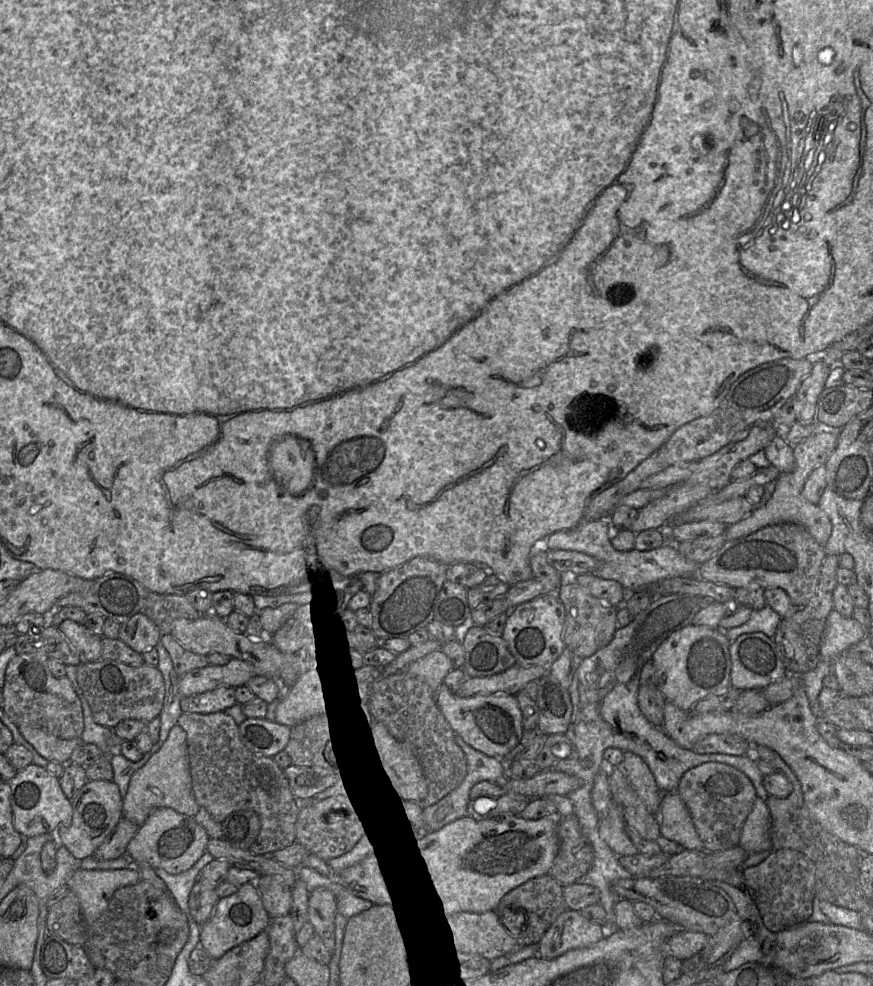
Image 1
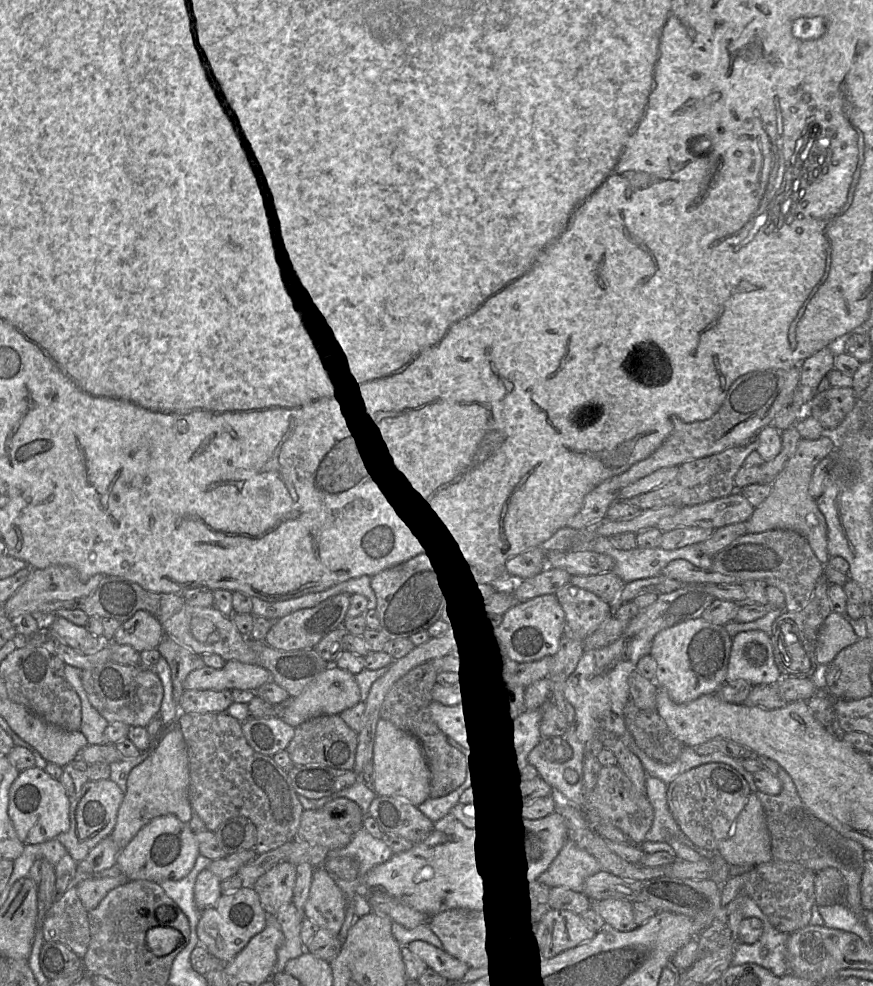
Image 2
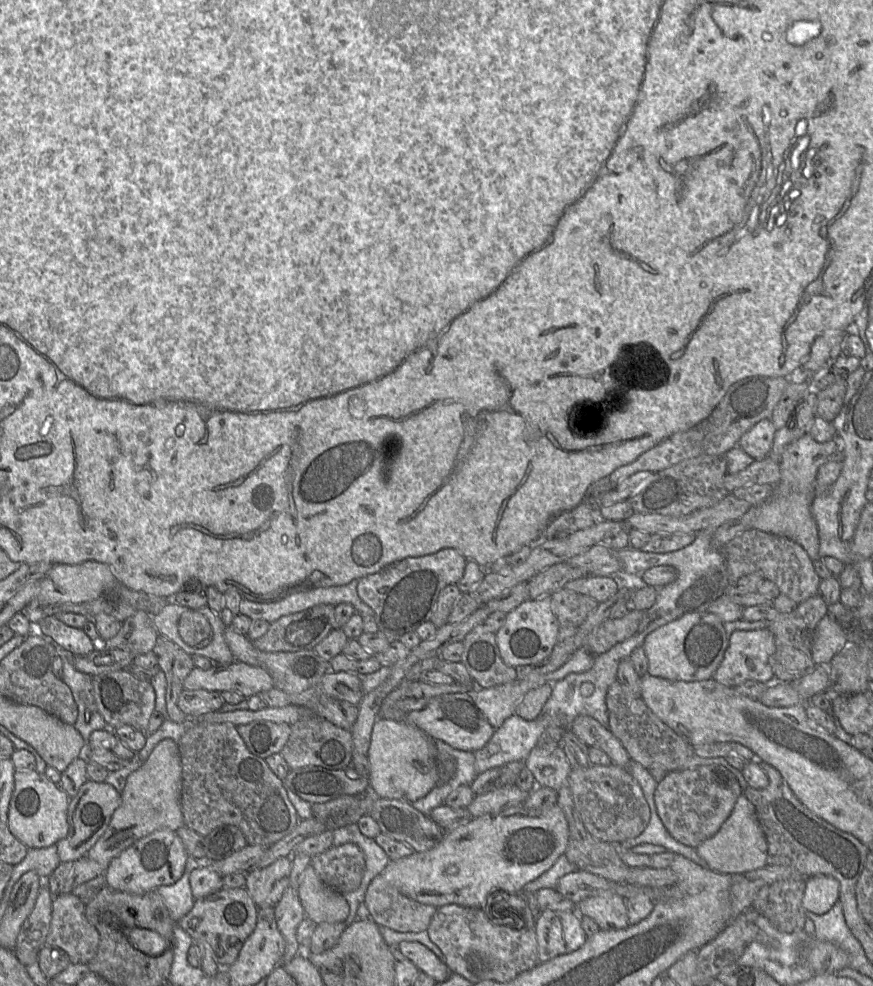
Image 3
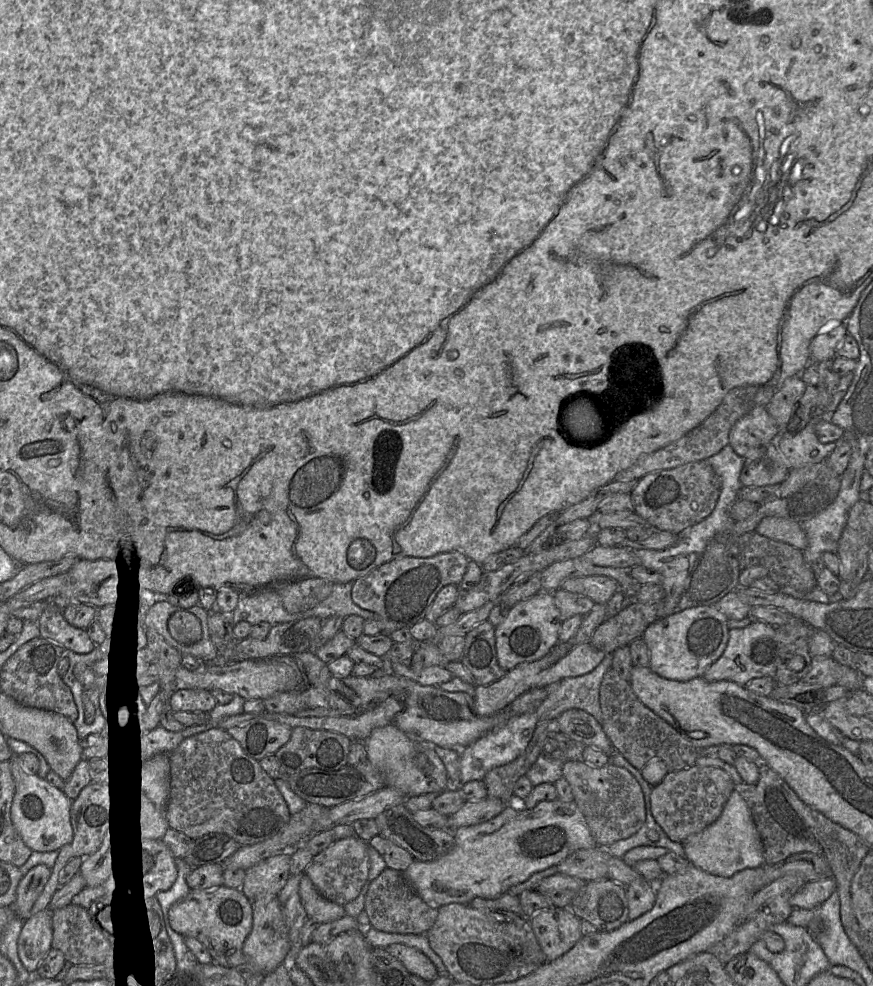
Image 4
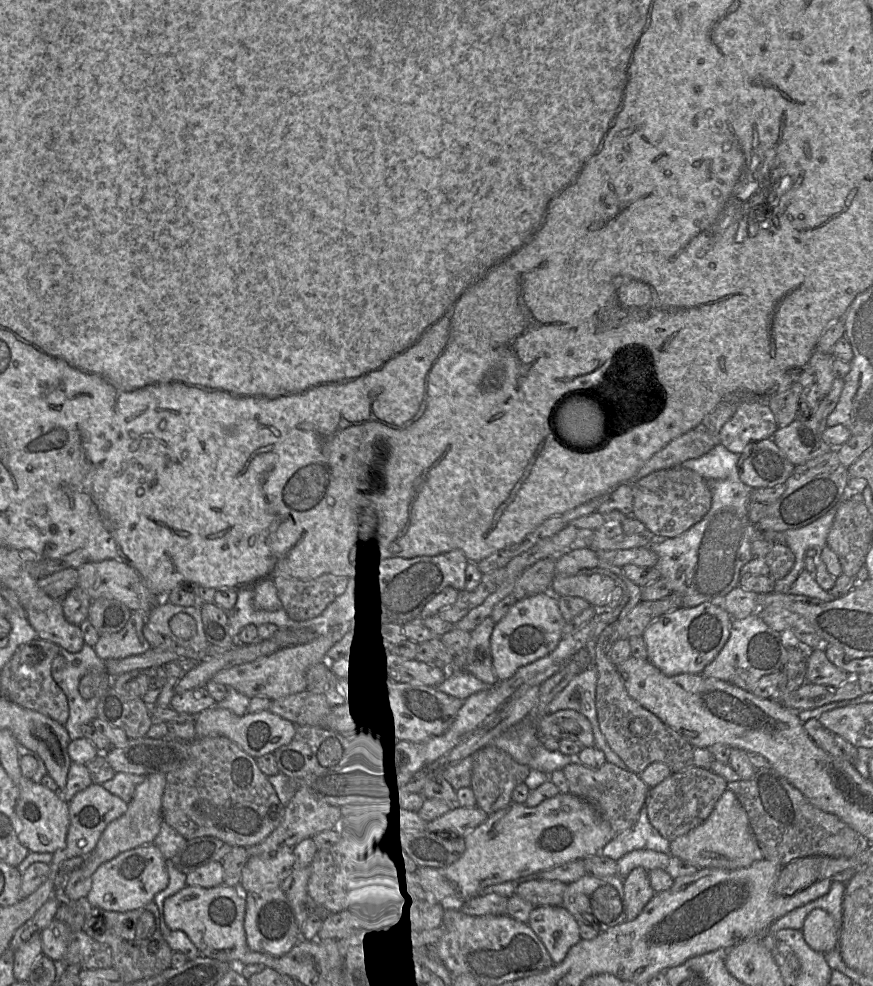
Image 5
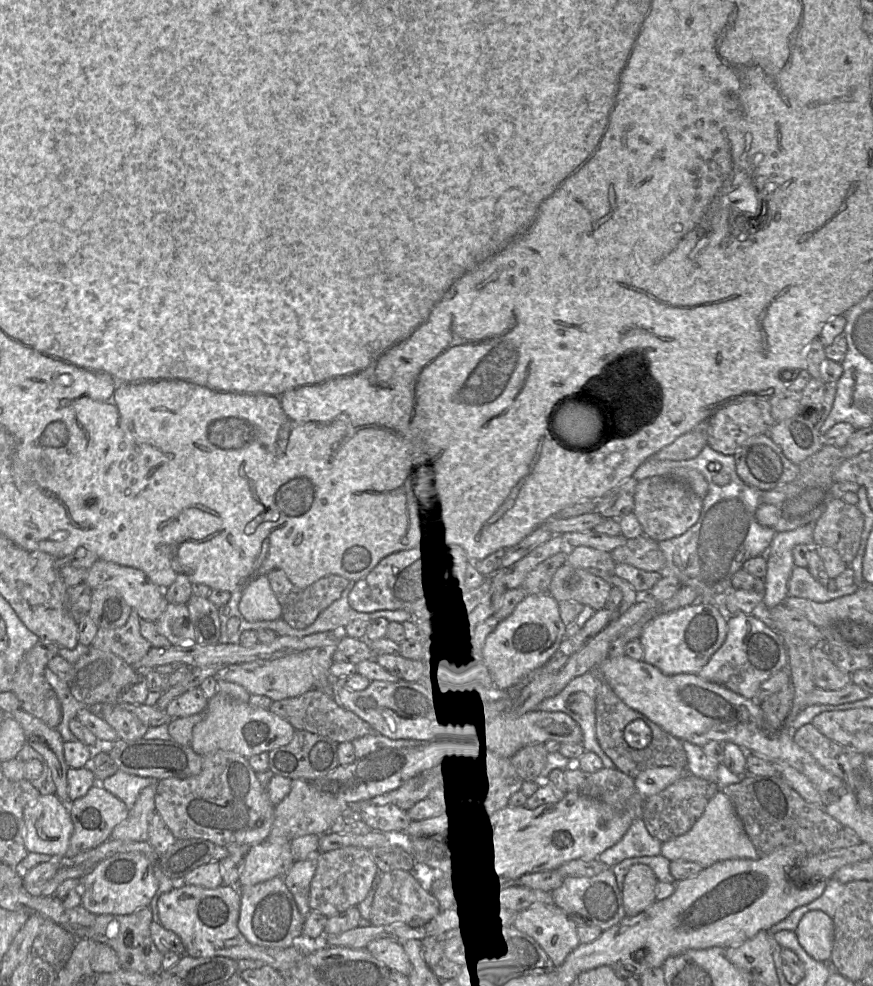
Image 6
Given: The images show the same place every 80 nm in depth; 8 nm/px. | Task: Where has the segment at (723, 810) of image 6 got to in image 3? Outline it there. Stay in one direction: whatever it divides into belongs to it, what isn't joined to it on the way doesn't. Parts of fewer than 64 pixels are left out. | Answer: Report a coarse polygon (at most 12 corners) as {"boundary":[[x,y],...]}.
{"boundary":[[741,795],[719,831],[695,850],[710,870],[767,866],[767,840]]}

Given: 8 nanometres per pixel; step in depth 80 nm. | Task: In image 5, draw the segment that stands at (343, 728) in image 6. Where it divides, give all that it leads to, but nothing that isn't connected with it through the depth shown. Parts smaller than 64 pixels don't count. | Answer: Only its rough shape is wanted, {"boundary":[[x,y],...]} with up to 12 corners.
{"boundary":[[305,690],[270,701],[268,711],[296,727],[327,729],[332,711]]}

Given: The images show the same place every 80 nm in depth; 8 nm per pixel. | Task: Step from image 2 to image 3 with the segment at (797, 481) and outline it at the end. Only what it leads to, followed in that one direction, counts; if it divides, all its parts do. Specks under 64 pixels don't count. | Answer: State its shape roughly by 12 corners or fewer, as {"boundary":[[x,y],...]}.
{"boundary":[[809,433],[790,443],[781,480],[753,528],[800,544],[813,561],[818,469],[837,438]]}

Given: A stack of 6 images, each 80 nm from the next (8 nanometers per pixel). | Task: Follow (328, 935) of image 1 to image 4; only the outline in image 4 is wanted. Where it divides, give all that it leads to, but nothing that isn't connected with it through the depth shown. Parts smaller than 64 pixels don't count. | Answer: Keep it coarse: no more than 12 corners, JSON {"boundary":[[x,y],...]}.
{"boundary":[[306,873],[299,887],[308,918],[318,924],[346,915]]}

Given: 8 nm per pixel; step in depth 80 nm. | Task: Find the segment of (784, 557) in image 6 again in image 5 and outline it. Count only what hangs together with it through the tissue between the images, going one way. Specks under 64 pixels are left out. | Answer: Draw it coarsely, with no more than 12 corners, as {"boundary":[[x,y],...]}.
{"boundary":[[836,507],[804,527],[783,532],[795,564],[774,592],[788,593],[805,570],[809,549],[827,546]]}

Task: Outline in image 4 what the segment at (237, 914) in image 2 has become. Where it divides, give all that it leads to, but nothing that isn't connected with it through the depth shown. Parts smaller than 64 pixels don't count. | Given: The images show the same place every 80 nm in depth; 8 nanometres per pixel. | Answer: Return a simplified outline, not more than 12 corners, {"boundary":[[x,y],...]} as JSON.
{"boundary":[[224,885],[190,889],[166,921],[214,963],[239,969],[252,901]]}

